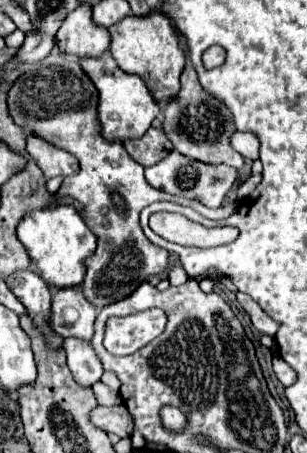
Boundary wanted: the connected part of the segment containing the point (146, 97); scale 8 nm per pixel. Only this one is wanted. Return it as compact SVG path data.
M106 51L100 59L80 59L84 73L90 77L94 87L98 89L98 121L100 133L108 141L128 141L140 139L152 125L154 117L160 111L160 105L148 93L144 81L136 75L128 75L120 71L112 55Z

